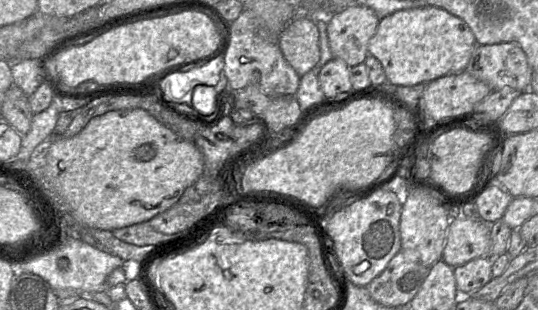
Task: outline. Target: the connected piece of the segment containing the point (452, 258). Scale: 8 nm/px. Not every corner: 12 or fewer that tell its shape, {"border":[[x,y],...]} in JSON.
{"border":[[449,223],[442,260],[452,268],[489,255],[490,225]]}

